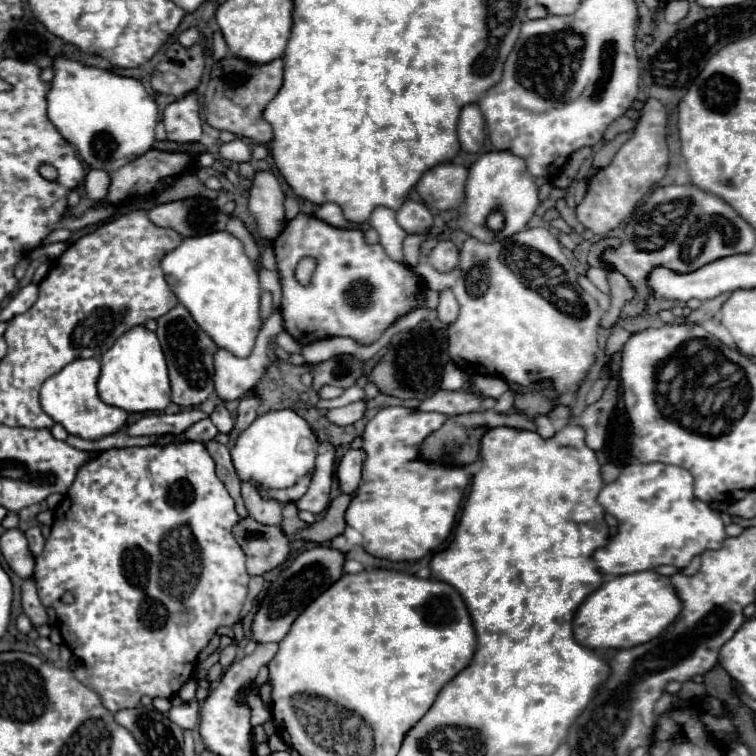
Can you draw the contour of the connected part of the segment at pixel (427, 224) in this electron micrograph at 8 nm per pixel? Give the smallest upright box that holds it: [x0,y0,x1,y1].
[398,199,432,233]

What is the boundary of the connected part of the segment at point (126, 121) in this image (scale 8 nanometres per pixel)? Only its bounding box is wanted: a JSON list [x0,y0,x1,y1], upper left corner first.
[48,57,158,171]

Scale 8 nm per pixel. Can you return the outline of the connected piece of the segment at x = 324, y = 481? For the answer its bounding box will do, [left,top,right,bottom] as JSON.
[296,443,336,515]

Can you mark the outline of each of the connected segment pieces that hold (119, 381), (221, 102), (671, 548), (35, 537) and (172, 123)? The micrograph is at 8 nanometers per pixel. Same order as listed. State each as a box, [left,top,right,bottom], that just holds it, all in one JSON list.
[[98,325,170,413],[204,55,284,143],[594,463,726,575],[26,527,44,555],[164,93,202,143]]

